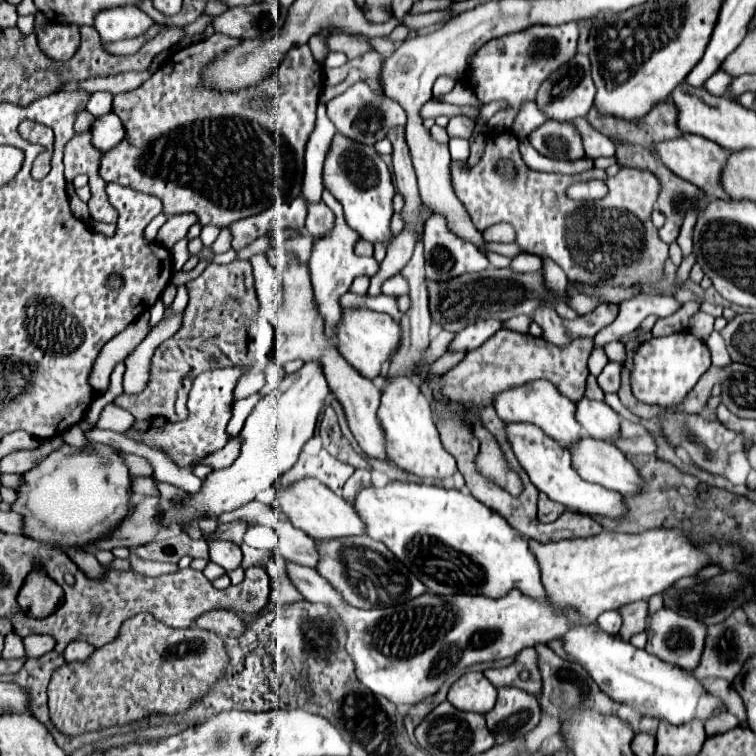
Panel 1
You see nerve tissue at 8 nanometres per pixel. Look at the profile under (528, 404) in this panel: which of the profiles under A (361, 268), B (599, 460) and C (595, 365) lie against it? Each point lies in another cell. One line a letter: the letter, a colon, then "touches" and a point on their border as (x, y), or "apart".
A: apart
B: touches (574, 441)
C: apart

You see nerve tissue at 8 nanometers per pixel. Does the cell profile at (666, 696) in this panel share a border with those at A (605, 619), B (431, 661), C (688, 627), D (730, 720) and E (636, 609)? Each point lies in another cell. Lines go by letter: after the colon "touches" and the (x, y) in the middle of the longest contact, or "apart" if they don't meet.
A: touches (605, 631)
B: touches (587, 623)
C: touches (667, 661)
D: touches (715, 715)
E: touches (622, 639)

